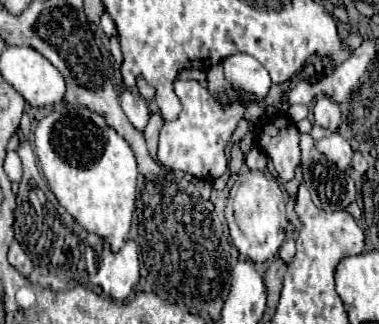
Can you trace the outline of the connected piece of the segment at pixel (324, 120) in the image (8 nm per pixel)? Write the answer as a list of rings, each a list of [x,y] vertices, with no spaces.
[[[317,99],[313,105],[313,113],[317,125],[325,127],[327,131],[337,131],[341,123],[341,111],[333,99]]]

